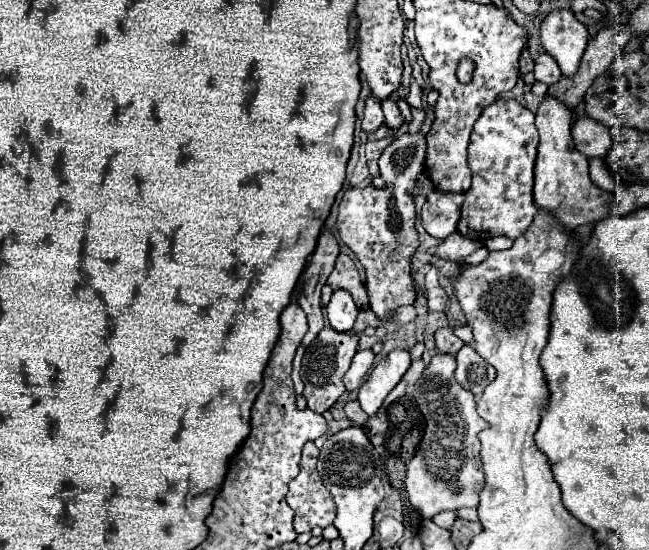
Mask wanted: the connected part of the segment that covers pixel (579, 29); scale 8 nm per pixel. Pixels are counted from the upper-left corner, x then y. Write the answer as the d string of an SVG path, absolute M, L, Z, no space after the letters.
M553 10L541 24L541 46L555 58L565 78L577 74L589 42L587 28L571 10Z

